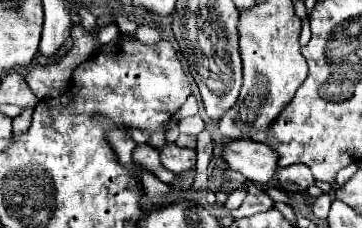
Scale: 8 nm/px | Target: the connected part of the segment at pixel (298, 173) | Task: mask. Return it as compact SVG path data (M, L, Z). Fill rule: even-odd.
M295 163L295 165L289 165L289 167L279 167L277 169L277 179L279 179L279 187L285 193L305 191L315 181L311 171L303 163Z

